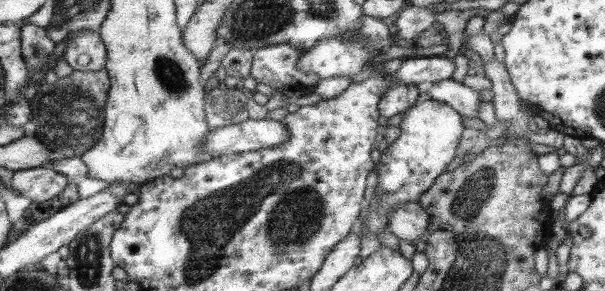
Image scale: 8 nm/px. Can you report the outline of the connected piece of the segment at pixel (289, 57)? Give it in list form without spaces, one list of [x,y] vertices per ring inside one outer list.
[[[272,44],[258,48],[252,53],[251,67],[246,72],[258,83],[264,83],[274,90],[292,92],[292,86],[314,86],[318,76],[302,73],[296,69],[300,53],[306,49],[294,48],[290,44]]]

